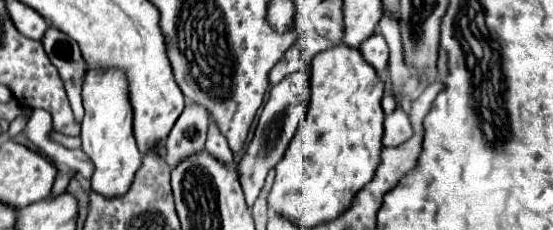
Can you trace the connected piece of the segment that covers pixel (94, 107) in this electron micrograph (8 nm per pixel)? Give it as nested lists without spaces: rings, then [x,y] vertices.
[[[87,71],[83,85],[83,107],[85,117],[81,127],[81,149],[95,165],[91,189],[103,197],[121,197],[129,191],[143,159],[133,139],[133,117],[127,95],[127,79],[123,71],[107,71],[101,75],[97,75],[95,71]]]

